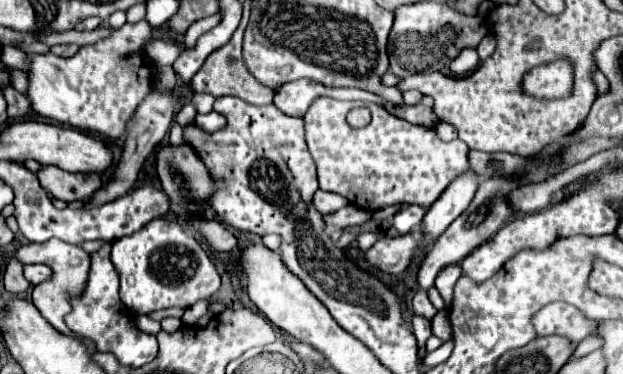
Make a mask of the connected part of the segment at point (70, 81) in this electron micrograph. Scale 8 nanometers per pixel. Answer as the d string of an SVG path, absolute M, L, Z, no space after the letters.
M142 19L138 23L124 23L120 29L116 29L112 33L110 39L98 41L96 45L80 47L80 51L70 59L62 59L52 53L32 55L28 69L26 69L26 75L28 75L26 97L30 99L32 109L42 117L48 117L48 119L54 119L60 123L68 123L68 125L84 129L84 131L102 133L110 139L122 137L126 131L126 121L134 115L138 103L150 93L150 87L152 87L154 65L142 53L142 45L150 37L150 33L152 33L150 23L146 19Z

